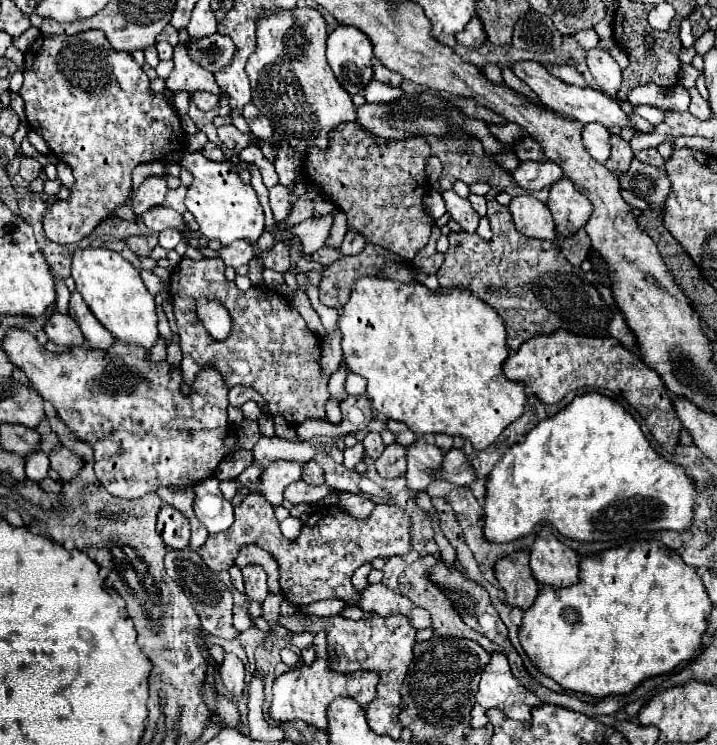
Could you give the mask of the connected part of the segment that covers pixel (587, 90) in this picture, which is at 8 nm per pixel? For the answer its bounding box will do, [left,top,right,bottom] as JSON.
[511,62,631,126]

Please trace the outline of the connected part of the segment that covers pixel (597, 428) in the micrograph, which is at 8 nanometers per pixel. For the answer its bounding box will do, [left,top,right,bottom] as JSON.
[485,392,697,542]

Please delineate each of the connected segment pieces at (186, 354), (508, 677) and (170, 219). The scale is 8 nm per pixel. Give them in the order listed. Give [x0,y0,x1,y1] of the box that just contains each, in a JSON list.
[[169,258,329,426],[471,652,541,728],[141,206,183,232]]

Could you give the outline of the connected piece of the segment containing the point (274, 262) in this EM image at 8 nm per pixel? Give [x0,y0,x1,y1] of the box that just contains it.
[259,240,289,272]

